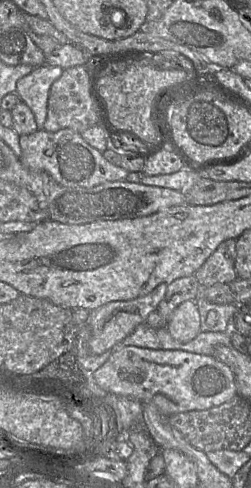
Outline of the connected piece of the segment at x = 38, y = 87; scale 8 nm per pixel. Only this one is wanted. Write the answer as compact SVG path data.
M43 64L17 81L16 94L33 112L38 129L44 129L49 91L63 71L59 66Z

